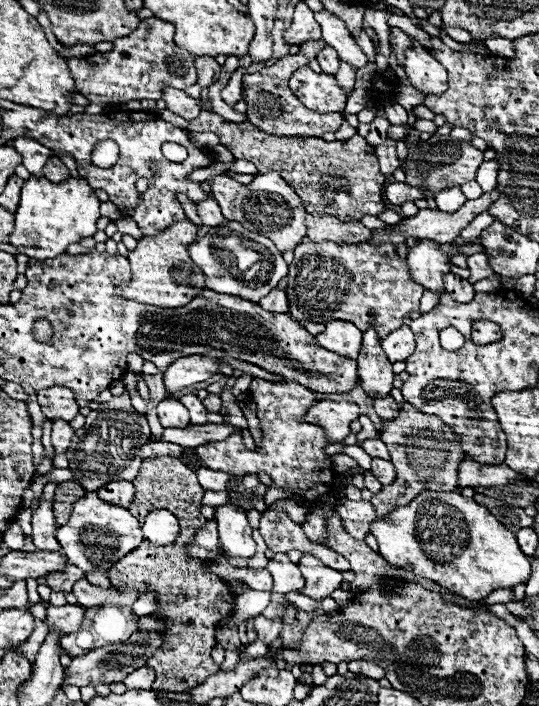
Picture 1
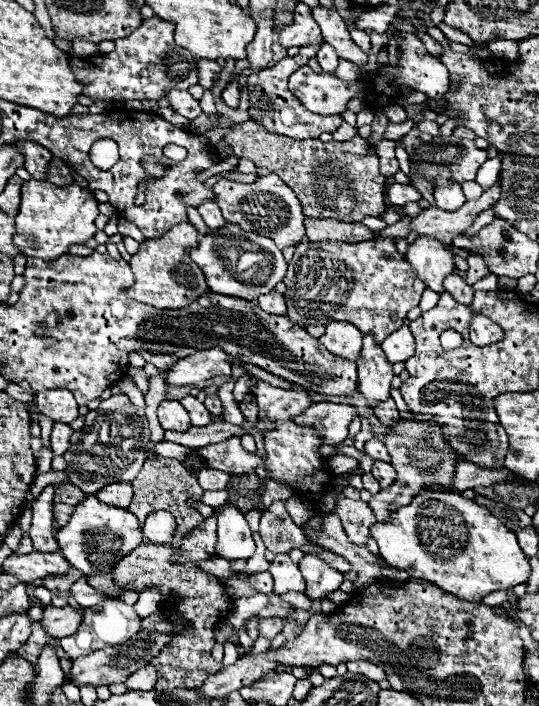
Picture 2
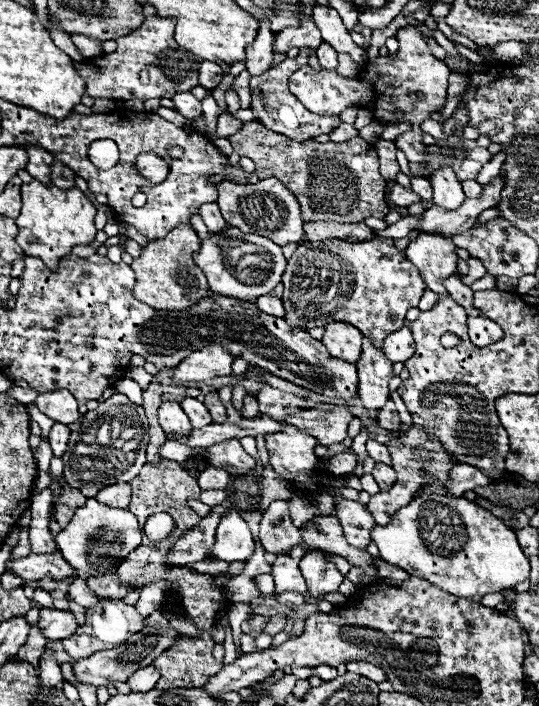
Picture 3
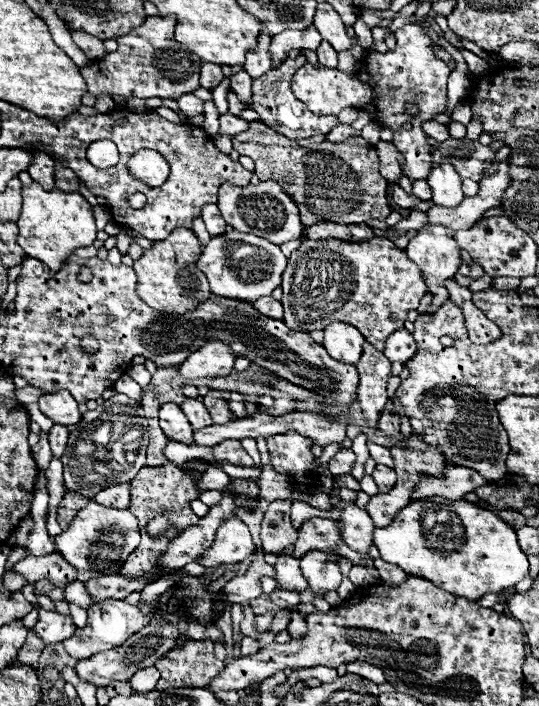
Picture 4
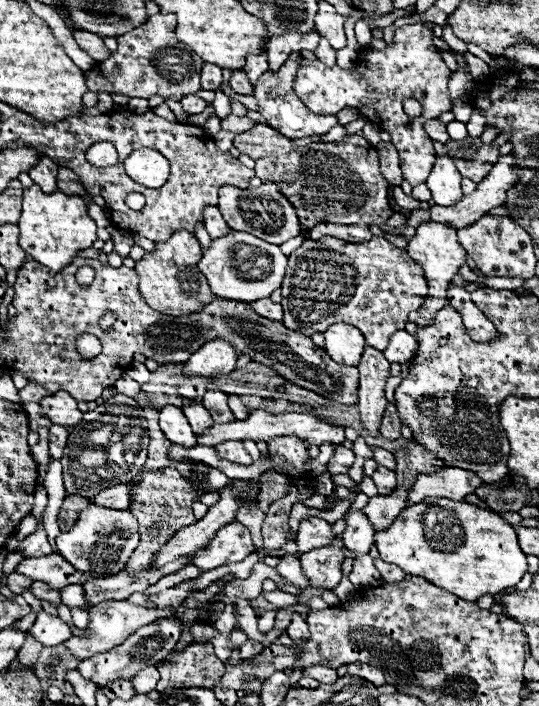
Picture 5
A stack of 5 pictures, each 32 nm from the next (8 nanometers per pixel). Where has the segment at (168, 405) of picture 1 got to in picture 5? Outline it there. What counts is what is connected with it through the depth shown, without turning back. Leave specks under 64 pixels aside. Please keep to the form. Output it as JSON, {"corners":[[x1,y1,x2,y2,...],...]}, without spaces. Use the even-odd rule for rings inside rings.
{"corners":[[164,406,160,410,160,428,168,436,172,444,194,448,196,446,196,434,192,432,184,412,176,406]]}

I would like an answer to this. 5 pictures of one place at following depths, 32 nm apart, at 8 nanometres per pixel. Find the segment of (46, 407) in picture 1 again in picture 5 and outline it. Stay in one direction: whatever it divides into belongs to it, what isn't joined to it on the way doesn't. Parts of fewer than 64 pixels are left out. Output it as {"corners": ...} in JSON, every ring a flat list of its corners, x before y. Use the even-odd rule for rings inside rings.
{"corners":[[56,392,52,396,46,396,40,402,40,408,48,414,52,424,58,426,76,426,82,420,78,402,72,396,68,396,68,392]]}

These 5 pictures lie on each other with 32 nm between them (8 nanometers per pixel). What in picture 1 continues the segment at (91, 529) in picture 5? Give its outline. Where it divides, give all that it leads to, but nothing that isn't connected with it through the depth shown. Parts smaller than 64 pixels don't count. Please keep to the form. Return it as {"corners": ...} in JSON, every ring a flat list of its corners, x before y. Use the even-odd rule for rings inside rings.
{"corners":[[86,492,74,504,68,524,56,530,56,540,60,542,68,562,90,574,90,572,108,572,108,568,112,568,116,560,124,558,128,552,138,548,144,536,140,530,140,522,126,508,102,502,96,496,96,492]]}

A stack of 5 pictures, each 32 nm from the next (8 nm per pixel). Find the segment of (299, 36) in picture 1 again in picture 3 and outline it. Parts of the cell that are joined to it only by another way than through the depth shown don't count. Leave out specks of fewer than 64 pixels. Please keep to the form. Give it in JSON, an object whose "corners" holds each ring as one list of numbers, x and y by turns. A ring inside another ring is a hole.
{"corners":[[300,16,300,20,300,28,284,28,276,34,274,52,284,54,290,48,318,48,322,44,320,30,316,28,316,24,312,20,304,20,304,16]]}

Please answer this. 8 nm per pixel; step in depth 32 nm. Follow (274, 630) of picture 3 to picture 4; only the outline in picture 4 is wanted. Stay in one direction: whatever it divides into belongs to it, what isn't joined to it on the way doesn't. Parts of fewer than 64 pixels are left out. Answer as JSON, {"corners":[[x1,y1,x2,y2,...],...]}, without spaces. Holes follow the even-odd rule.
{"corners":[[290,608,290,610,280,610,280,612,276,612,274,622,272,622,272,630,274,630,274,632,286,630,286,626,288,626,288,622,290,622,290,612,292,612,292,610,300,610,300,608]]}

